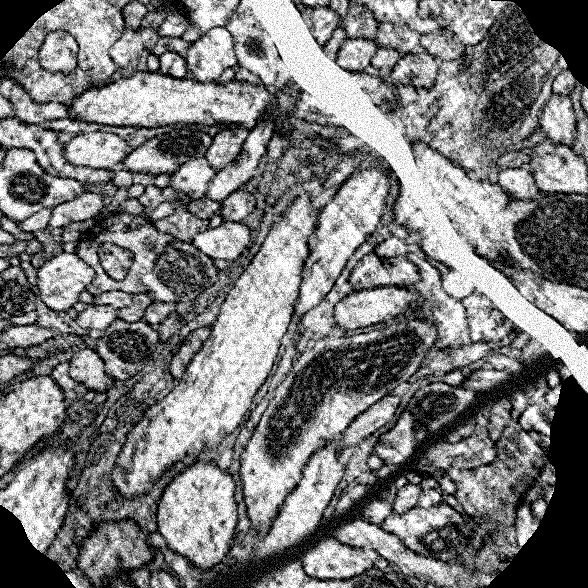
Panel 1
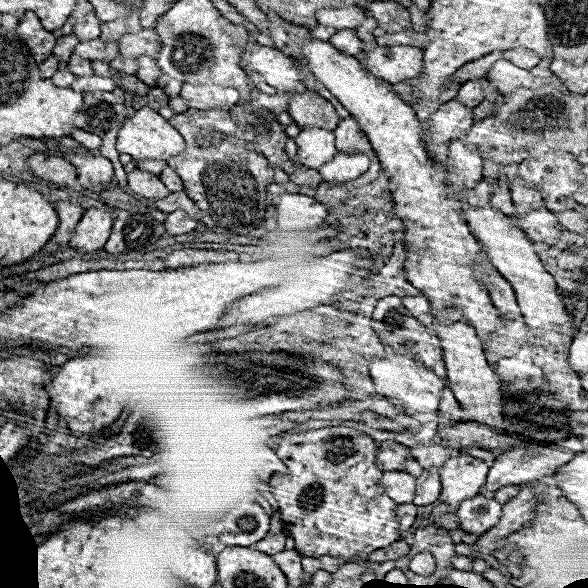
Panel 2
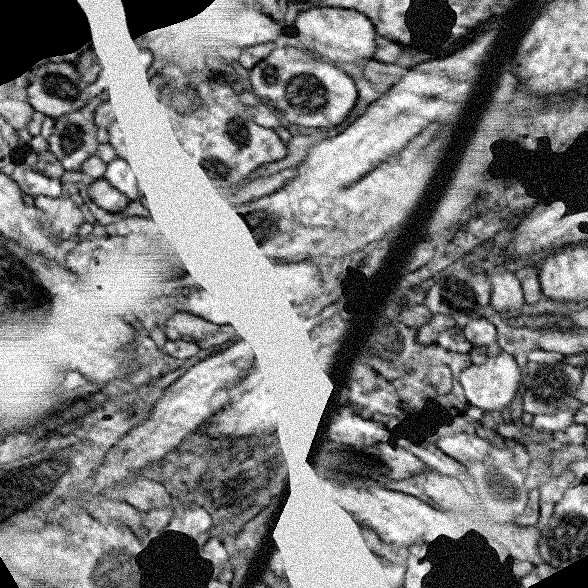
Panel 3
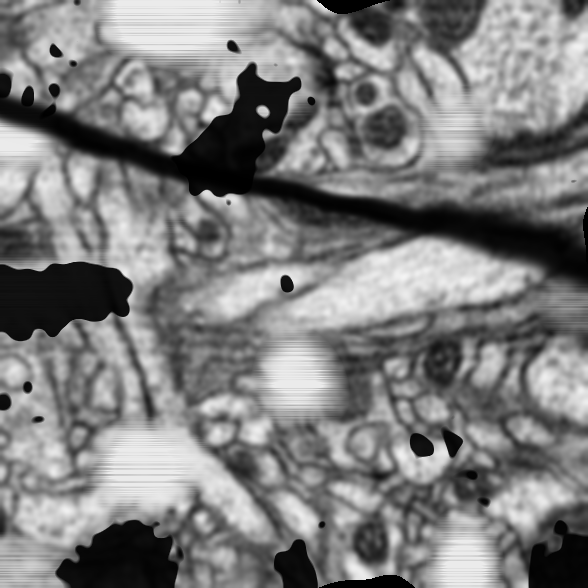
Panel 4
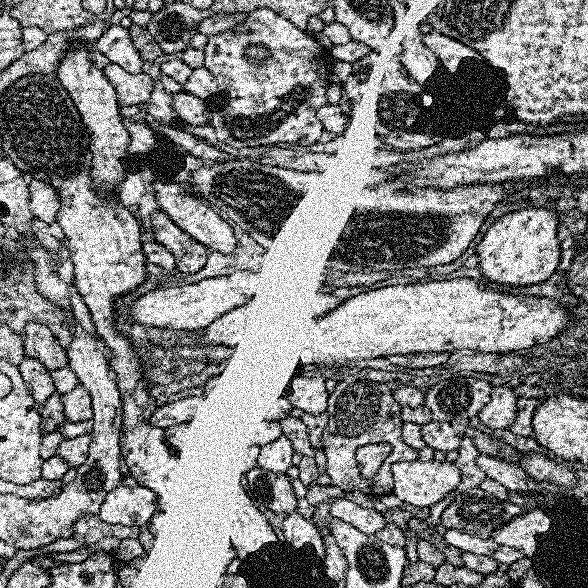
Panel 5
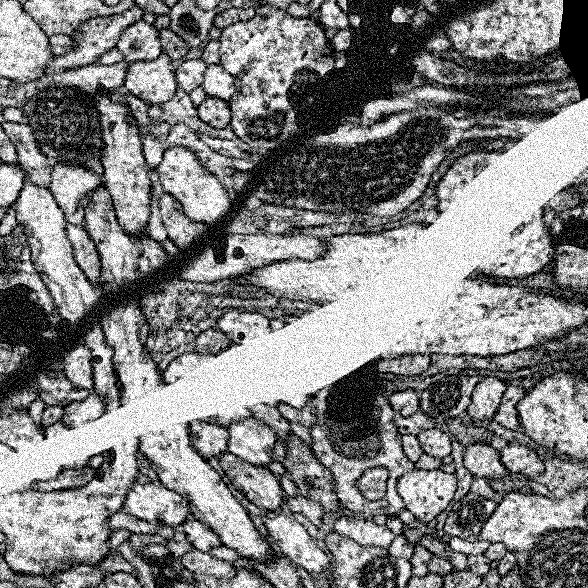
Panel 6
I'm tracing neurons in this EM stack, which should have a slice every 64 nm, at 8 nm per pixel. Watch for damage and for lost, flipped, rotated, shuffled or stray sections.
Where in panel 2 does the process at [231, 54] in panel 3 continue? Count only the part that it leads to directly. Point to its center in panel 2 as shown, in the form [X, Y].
[288, 561]

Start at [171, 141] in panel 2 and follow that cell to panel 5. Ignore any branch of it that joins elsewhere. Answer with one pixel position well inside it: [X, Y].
[421, 483]

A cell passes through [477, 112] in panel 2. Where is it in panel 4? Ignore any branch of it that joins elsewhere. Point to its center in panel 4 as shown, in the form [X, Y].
[78, 437]

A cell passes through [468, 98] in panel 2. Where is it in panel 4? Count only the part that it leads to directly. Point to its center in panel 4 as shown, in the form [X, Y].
[85, 460]

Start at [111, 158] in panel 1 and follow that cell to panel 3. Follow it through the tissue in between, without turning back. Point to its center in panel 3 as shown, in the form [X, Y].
[454, 494]

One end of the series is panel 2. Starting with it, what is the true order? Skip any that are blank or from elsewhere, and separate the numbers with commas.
2, 6, 4, 5, 1, 3

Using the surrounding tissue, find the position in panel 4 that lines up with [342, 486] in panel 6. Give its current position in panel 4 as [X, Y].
[332, 448]

